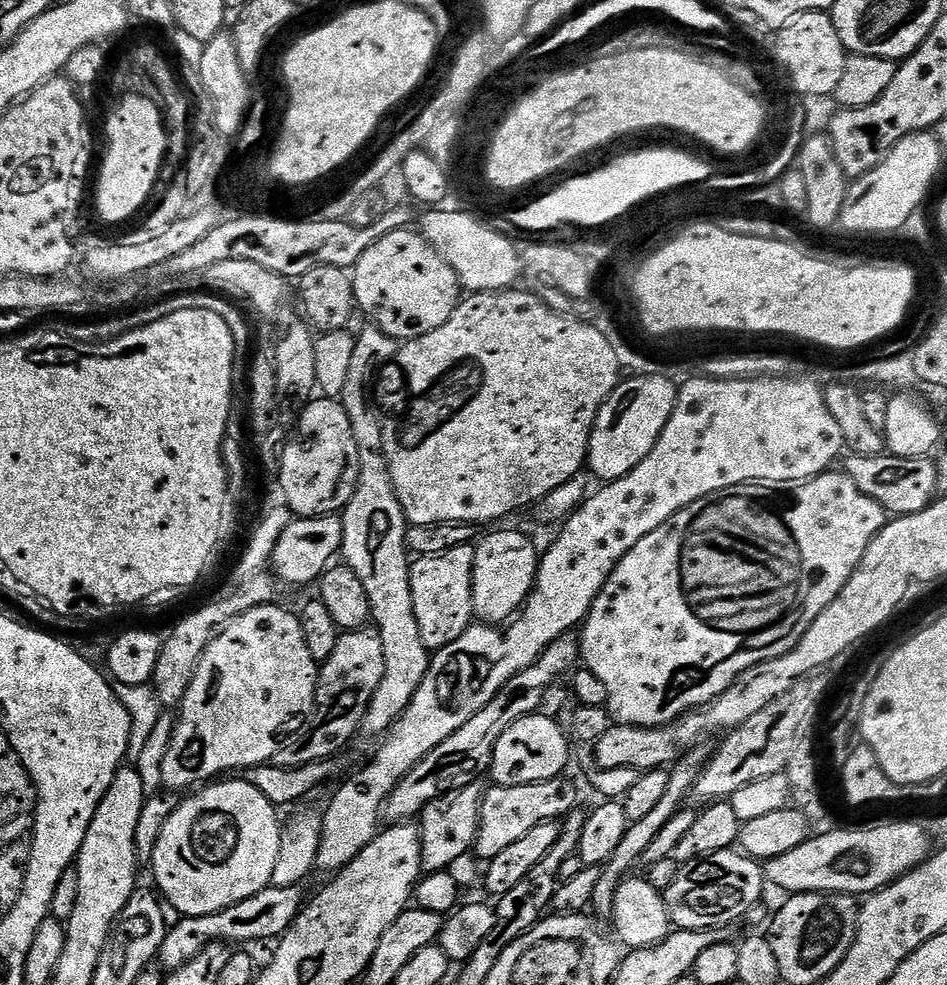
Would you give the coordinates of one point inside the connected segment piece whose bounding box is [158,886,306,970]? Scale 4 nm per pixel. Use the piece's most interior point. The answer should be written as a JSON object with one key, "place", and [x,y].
{"place":[267,915]}

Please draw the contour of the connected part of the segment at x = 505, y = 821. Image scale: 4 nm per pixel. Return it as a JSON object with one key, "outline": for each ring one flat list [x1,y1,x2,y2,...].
{"outline":[[557,778,546,782,534,782,526,786,489,787,484,793,484,801,480,807,480,825,478,826,478,834,474,845,475,855,480,855,481,861,490,861,498,854,502,854,502,850,506,850,514,842,518,842,518,838,523,838,529,830,534,830,534,826,538,826,547,820,560,820,573,811,577,807,576,784,572,780,564,779]]}

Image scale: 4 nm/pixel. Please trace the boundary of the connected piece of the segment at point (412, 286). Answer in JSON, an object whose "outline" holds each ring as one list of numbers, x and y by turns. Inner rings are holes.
{"outline":[[411,227,386,234,351,269,356,306,397,342,417,340,442,326,462,299,458,274]]}

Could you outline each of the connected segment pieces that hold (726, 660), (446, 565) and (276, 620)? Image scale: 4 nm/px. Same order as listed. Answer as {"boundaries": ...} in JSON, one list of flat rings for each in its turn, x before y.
{"boundaries":[[[829,470,810,480,730,486,678,510,678,514,669,518,667,524,646,534,646,538,642,538,642,542,638,542,638,546,634,546,634,550,630,550,622,558,622,562,618,562,582,625,584,634,581,633,578,638,580,658,583,667,598,674,598,679,606,686,606,707,611,712,613,721,618,724,633,724,639,728,661,728,664,724,672,724,688,712,695,712,697,708,703,708,714,698,721,696,746,670,795,648,806,630,810,630,814,618,818,618,818,614,822,614,822,610,826,610,826,606,830,606,830,602,838,598,846,582,850,582,858,562,862,562,862,554,866,554,870,542,884,529,885,523,884,507,874,502,870,494,862,494,862,490,854,486,854,478,850,478,843,470]],[[472,544,454,546,450,550,442,550,442,554,418,556,410,564,410,592,414,598,415,617,422,634,422,642,429,650,445,648,454,642,454,638,462,638,465,630,472,627,474,613,472,611,472,571,476,561,476,550]],[[276,602,259,604,249,612,235,616,201,654,190,690,186,690,186,698,180,703,180,717,177,715,174,720,166,762,162,762,165,789,192,790,221,774,235,773,232,772,235,768,247,770,257,764,269,763,280,749,280,741,297,732,312,715,317,705,318,662,306,646,299,615,278,605]]]}

